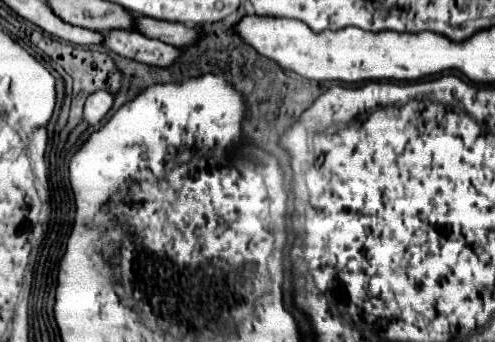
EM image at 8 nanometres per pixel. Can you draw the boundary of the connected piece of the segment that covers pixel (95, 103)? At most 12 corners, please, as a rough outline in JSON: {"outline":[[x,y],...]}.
{"outline":[[97,90],[85,102],[85,120],[99,126],[115,102],[115,96]]}

